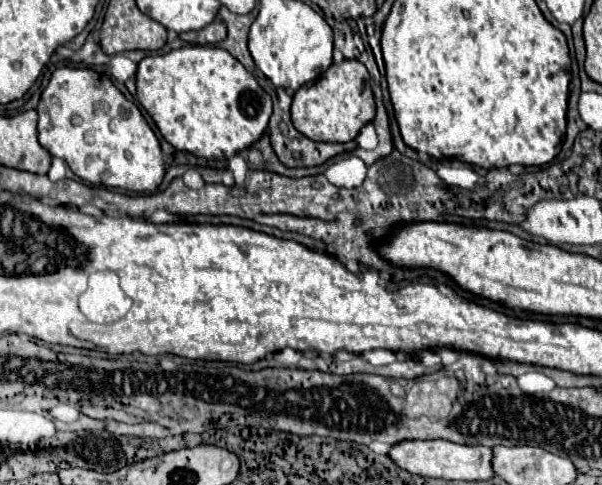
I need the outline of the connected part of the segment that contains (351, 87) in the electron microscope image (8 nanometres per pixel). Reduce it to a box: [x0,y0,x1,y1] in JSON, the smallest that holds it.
[291,60,375,144]

